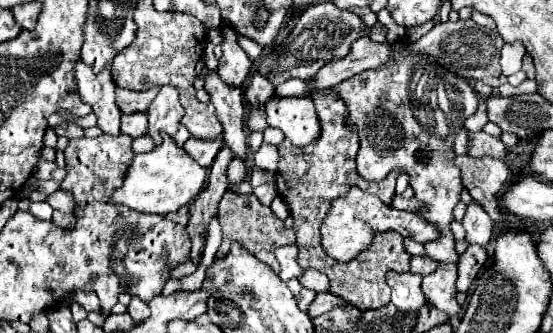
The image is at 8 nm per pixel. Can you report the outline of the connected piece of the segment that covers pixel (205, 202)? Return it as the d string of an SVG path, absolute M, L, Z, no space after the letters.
M224 146L224 150L220 150L220 154L214 158L214 164L210 166L210 178L208 178L208 186L200 192L200 198L196 198L196 202L192 202L192 206L188 206L190 210L190 222L186 226L190 242L192 242L192 262L198 264L202 254L204 254L204 246L206 246L206 234L208 234L208 226L212 222L212 218L218 212L218 202L226 192L226 168L232 160L232 152L228 150L228 146Z

